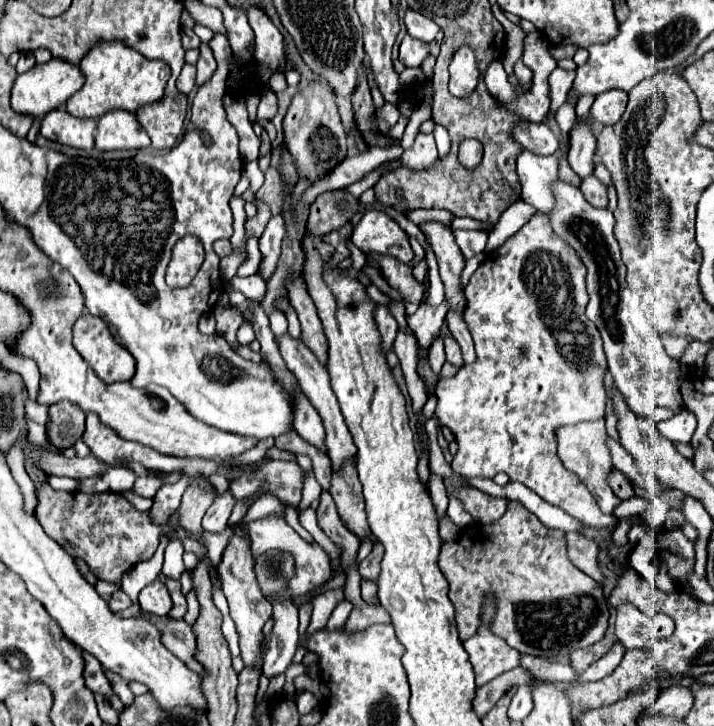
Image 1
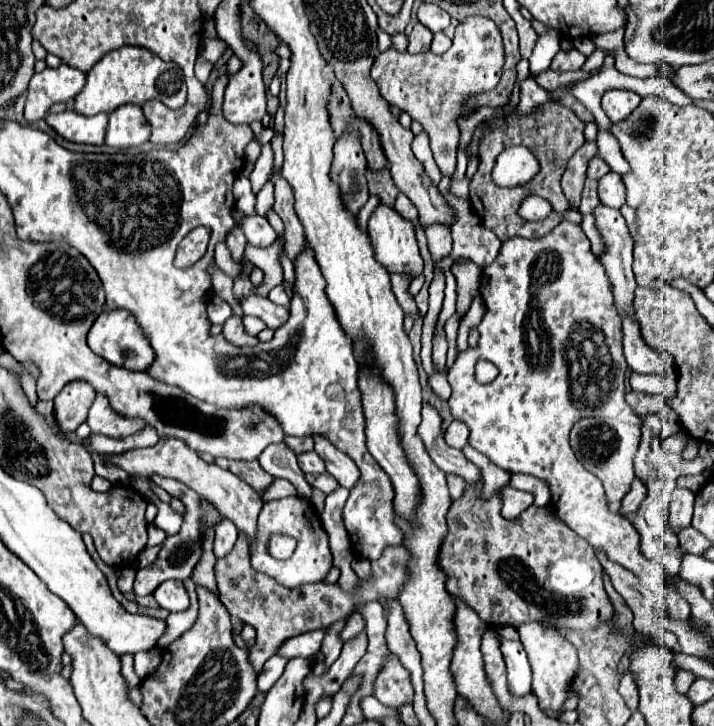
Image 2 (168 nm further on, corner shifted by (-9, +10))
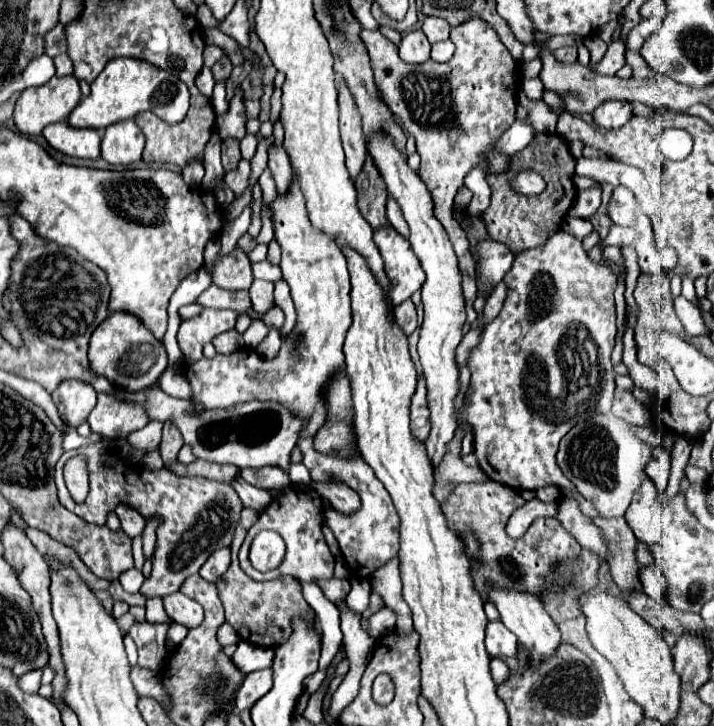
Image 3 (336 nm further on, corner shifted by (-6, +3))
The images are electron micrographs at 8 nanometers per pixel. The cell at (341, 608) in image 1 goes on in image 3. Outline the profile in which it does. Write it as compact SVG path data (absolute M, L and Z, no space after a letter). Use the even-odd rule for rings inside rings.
M240 641L236 653L232 655L232 661L244 675L248 675L248 673L252 673L256 669L270 667L272 661L274 661L272 657L274 657L272 649L262 649L258 645L254 645L254 643Z

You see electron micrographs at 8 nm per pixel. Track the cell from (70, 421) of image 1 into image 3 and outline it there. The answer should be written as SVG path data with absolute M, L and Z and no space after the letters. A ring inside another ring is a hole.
M66 379L52 393L52 399L58 407L62 421L72 427L78 427L88 419L90 411L96 405L96 391L90 383L78 379Z

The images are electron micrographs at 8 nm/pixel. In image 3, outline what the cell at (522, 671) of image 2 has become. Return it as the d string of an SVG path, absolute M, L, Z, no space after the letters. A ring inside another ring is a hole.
M488 621L488 625L486 625L486 649L488 649L490 657L506 655L510 659L516 659L516 645L518 645L518 639L514 637L514 633L510 633L502 625L502 621Z

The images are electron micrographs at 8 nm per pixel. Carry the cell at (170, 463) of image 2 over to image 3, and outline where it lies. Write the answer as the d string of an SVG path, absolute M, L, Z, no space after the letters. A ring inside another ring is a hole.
M168 421L164 423L164 433L162 433L162 443L160 443L160 455L166 463L176 461L176 455L180 451L180 447L184 445L182 441L182 433L178 433L178 427Z

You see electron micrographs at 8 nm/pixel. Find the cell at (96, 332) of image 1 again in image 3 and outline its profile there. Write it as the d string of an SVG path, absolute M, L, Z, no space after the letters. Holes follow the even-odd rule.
M110 313L92 333L88 359L96 375L106 377L112 385L124 391L140 391L158 381L168 367L168 355L162 345L138 317L130 313Z

